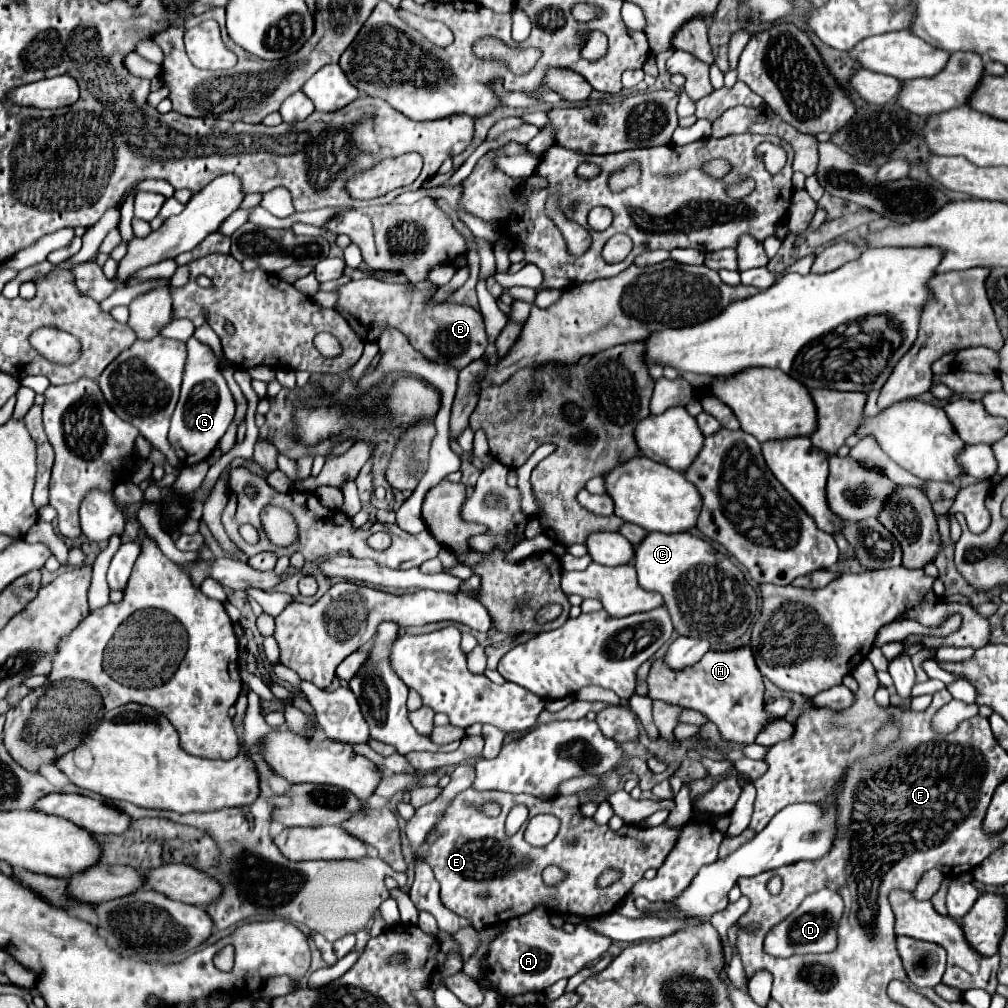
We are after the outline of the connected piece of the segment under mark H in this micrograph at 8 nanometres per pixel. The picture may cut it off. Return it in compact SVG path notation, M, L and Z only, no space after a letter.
M742 645L730 651L708 651L698 663L686 669L670 669L664 663L664 649L656 653L656 661L648 673L648 687L652 701L666 701L684 709L694 709L706 715L728 743L754 743L758 731L774 715L764 711L763 677L754 663L750 645Z

